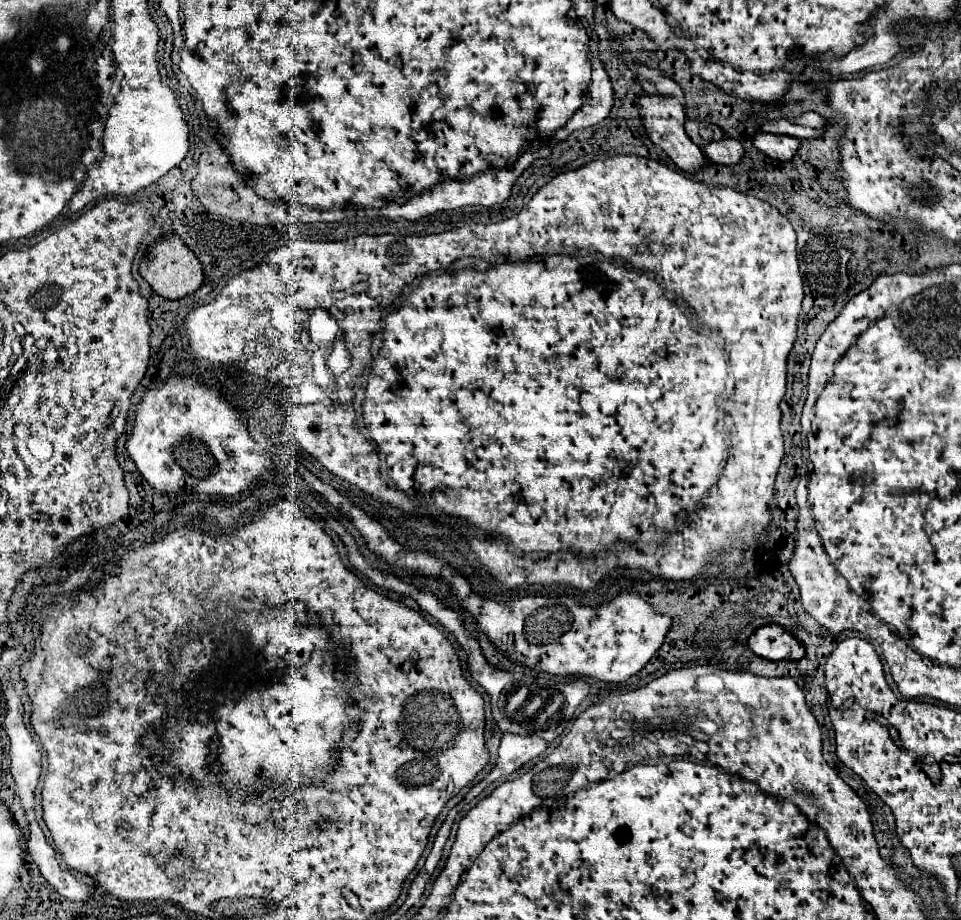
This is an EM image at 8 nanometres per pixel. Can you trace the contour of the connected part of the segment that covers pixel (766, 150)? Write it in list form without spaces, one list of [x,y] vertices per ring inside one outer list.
[[[756,133],[752,143],[758,151],[762,151],[770,159],[778,159],[778,161],[790,161],[800,147],[800,141],[794,137],[770,135],[770,133]]]

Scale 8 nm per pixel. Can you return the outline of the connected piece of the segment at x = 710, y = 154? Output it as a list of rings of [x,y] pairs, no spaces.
[[[720,139],[720,141],[708,143],[704,147],[704,153],[706,153],[706,157],[712,163],[718,163],[718,165],[734,165],[734,163],[738,163],[742,159],[744,149],[734,139]]]

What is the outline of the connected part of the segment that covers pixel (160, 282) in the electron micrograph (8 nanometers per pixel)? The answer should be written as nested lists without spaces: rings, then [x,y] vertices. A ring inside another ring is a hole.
[[[170,237],[170,239],[154,243],[148,249],[148,255],[144,257],[144,261],[140,263],[140,275],[144,277],[144,281],[152,287],[156,295],[160,295],[162,299],[172,299],[172,301],[192,295],[204,281],[200,261],[178,237]]]

